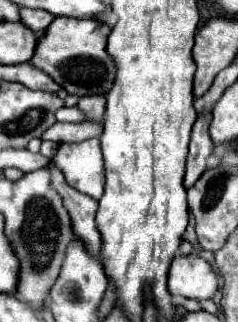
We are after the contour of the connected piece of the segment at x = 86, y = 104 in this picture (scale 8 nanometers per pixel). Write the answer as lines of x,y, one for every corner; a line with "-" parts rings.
82,96
78,102
78,108
86,114
86,120
104,120
104,110
106,110
106,98
104,96

